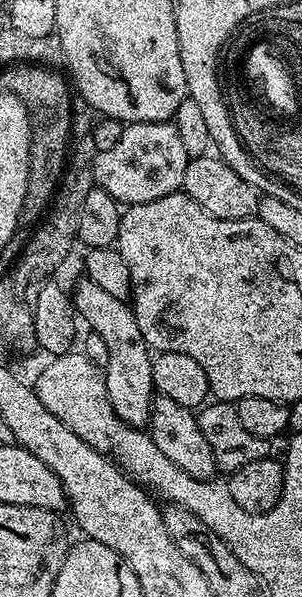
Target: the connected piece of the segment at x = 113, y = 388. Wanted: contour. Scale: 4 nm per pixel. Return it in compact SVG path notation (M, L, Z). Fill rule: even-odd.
M82 278L77 288L72 288L73 306L89 331L99 333L107 345L109 366L103 374L107 385L107 397L118 417L127 425L144 428L149 421L155 388L153 385L153 355L151 348L139 330L132 306L111 293L103 293L95 281Z

